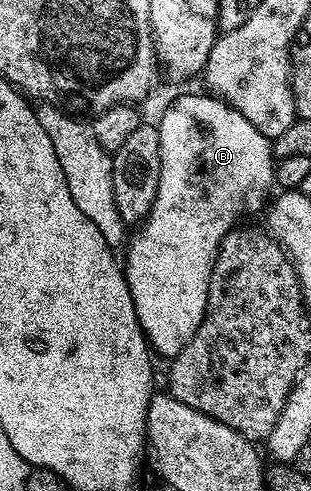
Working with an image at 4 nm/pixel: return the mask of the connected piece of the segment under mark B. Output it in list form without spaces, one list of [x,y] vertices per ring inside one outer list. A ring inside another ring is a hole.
[[[212,95],[205,96],[181,96],[159,119],[159,127],[161,129],[161,173],[159,174],[159,190],[155,194],[155,202],[151,206],[149,215],[145,217],[143,223],[136,229],[137,232],[128,237],[127,247],[124,249],[125,260],[123,256],[123,271],[125,273],[125,281],[131,290],[131,298],[135,306],[135,314],[137,321],[140,322],[141,328],[145,332],[145,339],[148,340],[150,349],[158,357],[166,356],[172,358],[180,354],[183,346],[187,346],[187,342],[191,342],[191,338],[195,338],[195,330],[199,330],[199,322],[203,322],[203,314],[207,310],[207,290],[211,282],[211,274],[213,273],[213,263],[217,257],[217,251],[221,245],[221,239],[224,238],[230,230],[238,223],[237,220],[244,212],[257,212],[266,207],[267,201],[270,199],[269,187],[272,189],[275,184],[275,148],[271,143],[270,137],[259,134],[259,130],[255,130],[255,126],[251,126],[251,122],[247,122],[247,118],[243,118],[241,112],[237,112],[234,108],[229,107],[224,100]]]

